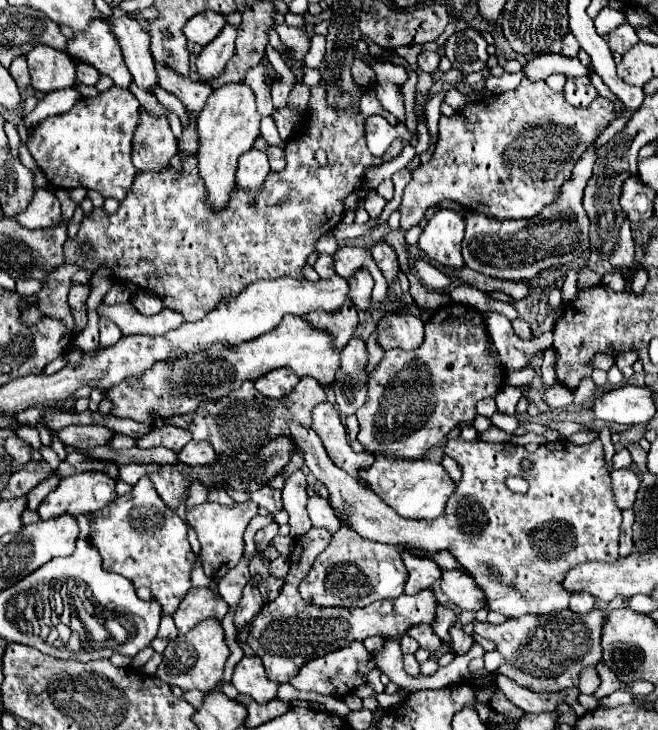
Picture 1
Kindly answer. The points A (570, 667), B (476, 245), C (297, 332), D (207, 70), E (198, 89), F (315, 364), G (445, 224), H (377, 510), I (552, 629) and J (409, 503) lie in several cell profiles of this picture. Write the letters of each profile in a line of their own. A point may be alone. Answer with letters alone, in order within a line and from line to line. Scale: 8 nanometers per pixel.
A I
B
C F
D
E
G
H
J

